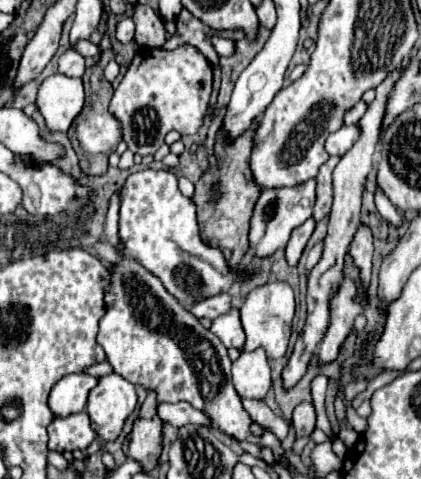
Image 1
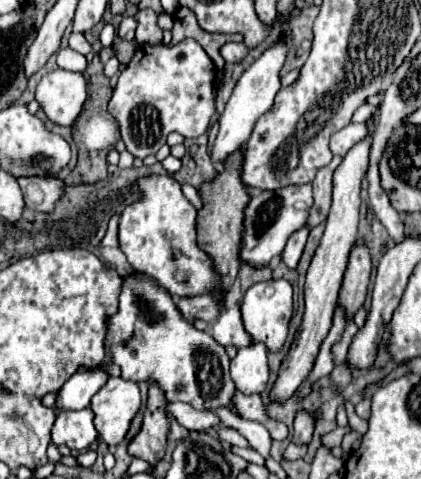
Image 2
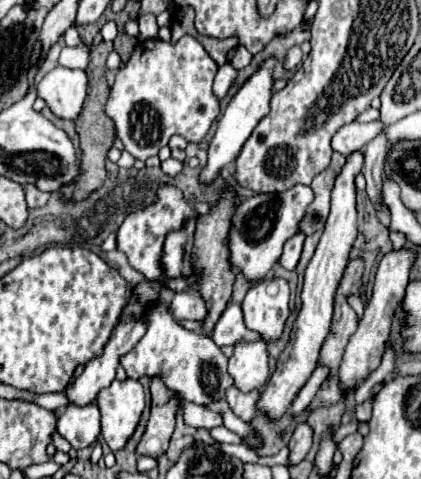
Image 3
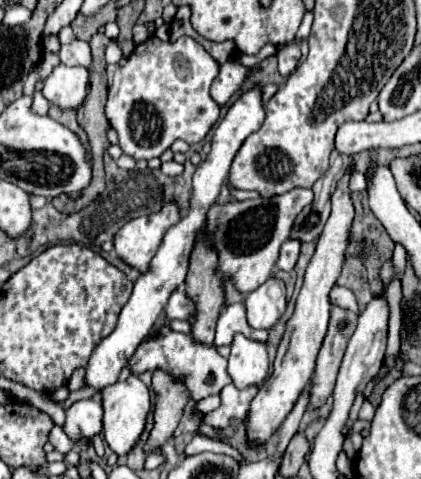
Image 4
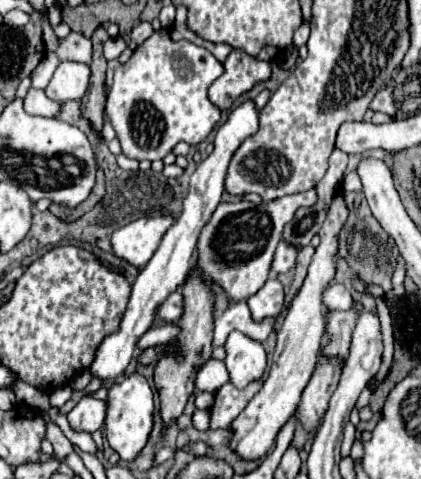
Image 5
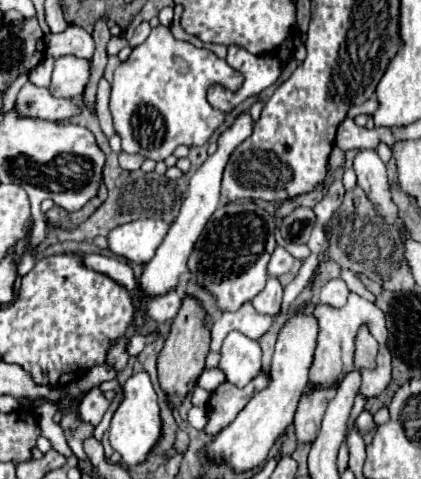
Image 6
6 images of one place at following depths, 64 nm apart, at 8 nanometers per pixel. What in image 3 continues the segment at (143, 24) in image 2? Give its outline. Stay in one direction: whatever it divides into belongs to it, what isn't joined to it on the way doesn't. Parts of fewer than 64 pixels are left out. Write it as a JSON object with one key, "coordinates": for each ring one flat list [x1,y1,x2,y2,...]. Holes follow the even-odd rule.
{"coordinates":[[144,14,138,18,138,26,140,26,140,40,148,40,148,38,156,38,158,36,158,24,156,24,156,16,154,14]]}

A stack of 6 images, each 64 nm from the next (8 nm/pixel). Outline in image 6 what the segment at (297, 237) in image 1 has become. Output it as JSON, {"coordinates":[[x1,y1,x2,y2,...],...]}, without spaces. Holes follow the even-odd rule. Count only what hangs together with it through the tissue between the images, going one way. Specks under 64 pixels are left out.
{"coordinates":[[278,246,278,248,274,250,270,262,268,262,268,274,270,274,270,276,282,276,282,274,290,272,292,264,294,264,292,254,290,254,286,248]]}

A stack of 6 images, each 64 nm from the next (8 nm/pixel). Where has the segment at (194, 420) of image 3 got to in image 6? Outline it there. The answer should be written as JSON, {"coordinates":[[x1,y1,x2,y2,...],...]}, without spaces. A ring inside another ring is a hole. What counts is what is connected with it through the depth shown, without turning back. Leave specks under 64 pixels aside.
{"coordinates":[[260,370,260,374,244,388,236,388,230,382,224,382,212,392,206,412,208,412,208,424,204,426,206,434,218,434,222,428,232,424,232,420,238,416,238,412,248,404,248,400,258,392,268,388,270,374]]}

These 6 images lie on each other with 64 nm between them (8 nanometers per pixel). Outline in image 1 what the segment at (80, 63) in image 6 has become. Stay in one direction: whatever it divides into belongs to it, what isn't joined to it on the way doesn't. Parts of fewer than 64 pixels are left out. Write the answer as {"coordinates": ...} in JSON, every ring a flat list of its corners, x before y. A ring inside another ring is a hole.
{"coordinates":[[60,72,48,76,38,90,36,106,50,130,68,130,84,106,82,78,70,78]]}

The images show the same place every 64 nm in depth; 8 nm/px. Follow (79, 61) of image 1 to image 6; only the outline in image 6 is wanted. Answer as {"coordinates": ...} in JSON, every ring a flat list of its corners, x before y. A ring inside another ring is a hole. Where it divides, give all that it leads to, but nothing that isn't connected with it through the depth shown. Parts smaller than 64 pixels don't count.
{"coordinates":[[70,24,64,32,48,36,46,50,54,58,72,54,72,56,80,56,80,58,90,60,92,54,94,54,94,40,92,40,90,32,86,32,84,28]]}

